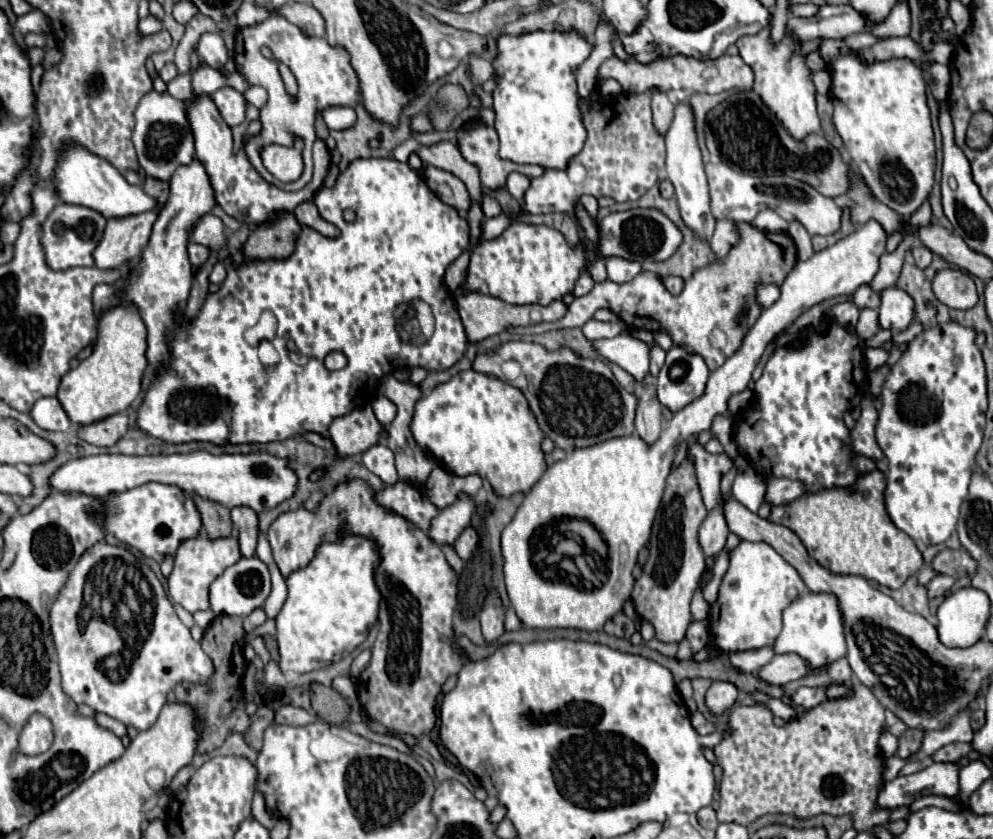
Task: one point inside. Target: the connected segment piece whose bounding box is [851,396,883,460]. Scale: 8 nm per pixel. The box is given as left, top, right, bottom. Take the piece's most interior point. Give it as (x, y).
(863, 441)

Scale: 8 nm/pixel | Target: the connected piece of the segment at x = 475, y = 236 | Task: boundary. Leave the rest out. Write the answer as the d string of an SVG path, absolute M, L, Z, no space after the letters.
M477 202L471 204L471 210L467 212L467 220L471 226L471 246L475 246L481 238L481 222L483 222L483 212L481 212L481 206Z

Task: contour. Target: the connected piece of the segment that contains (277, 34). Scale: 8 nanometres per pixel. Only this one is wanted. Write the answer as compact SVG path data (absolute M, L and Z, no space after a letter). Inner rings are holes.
M271 16L269 20L239 28L235 34L235 44L237 44L237 70L257 86L263 86L269 92L269 102L267 102L267 116L261 116L263 130L257 138L247 138L245 140L245 150L255 166L255 170L271 184L275 184L281 190L301 190L313 174L313 158L311 158L311 146L313 140L317 139L315 131L316 114L321 108L327 106L357 106L361 102L361 92L359 92L359 78L355 70L351 68L349 62L349 52L341 46L331 46L325 38L311 38L305 36L295 24L289 24L283 16ZM267 46L273 52L273 59L267 59L261 54L261 48ZM283 63L289 66L289 70L295 74L297 84L299 84L299 94L297 102L293 102L283 86L283 80L278 70L278 64ZM295 138L303 140L303 162L305 170L303 176L295 182L283 184L275 176L267 172L267 168L261 162L261 150L263 146L269 144L279 144L279 146L293 146Z

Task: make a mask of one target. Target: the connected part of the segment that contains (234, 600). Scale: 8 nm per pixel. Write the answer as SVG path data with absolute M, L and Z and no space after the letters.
M241 556L233 566L225 568L225 572L211 584L211 610L215 614L235 614L235 616L249 616L255 608L261 608L271 592L271 578L269 568L257 558Z

